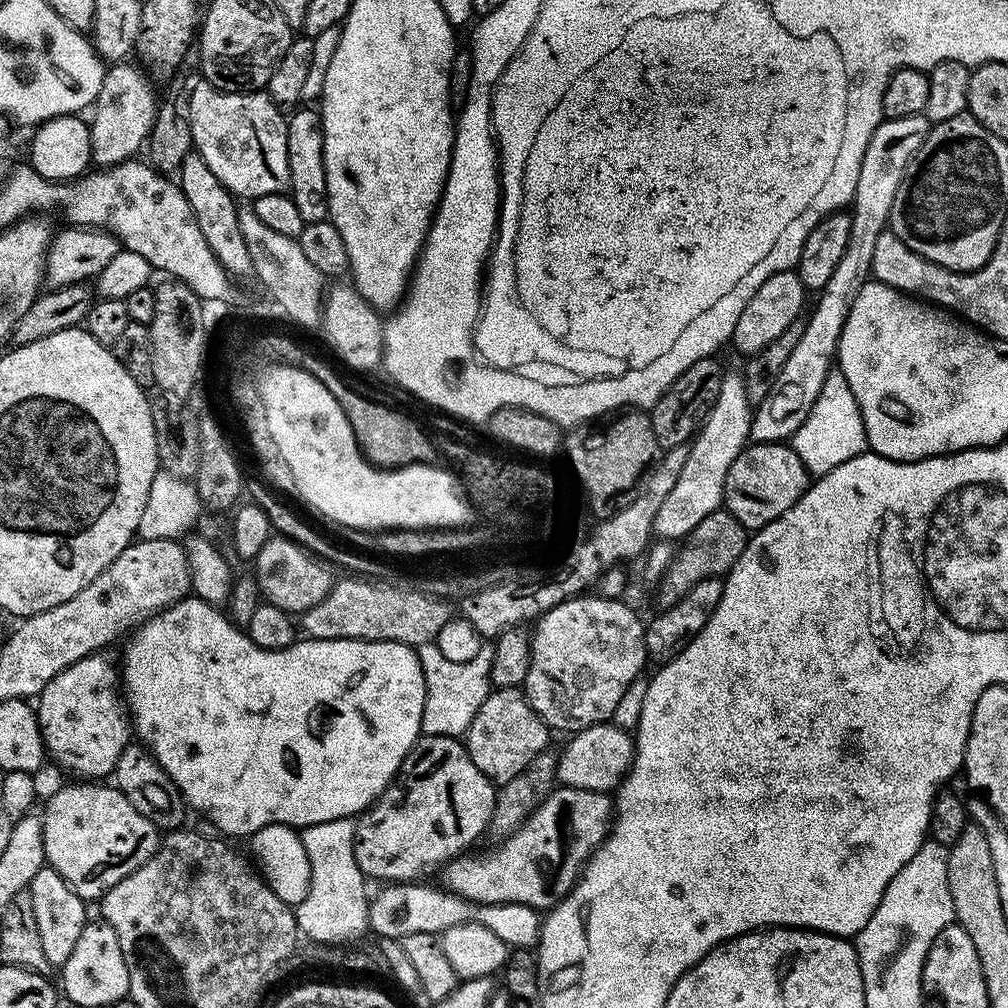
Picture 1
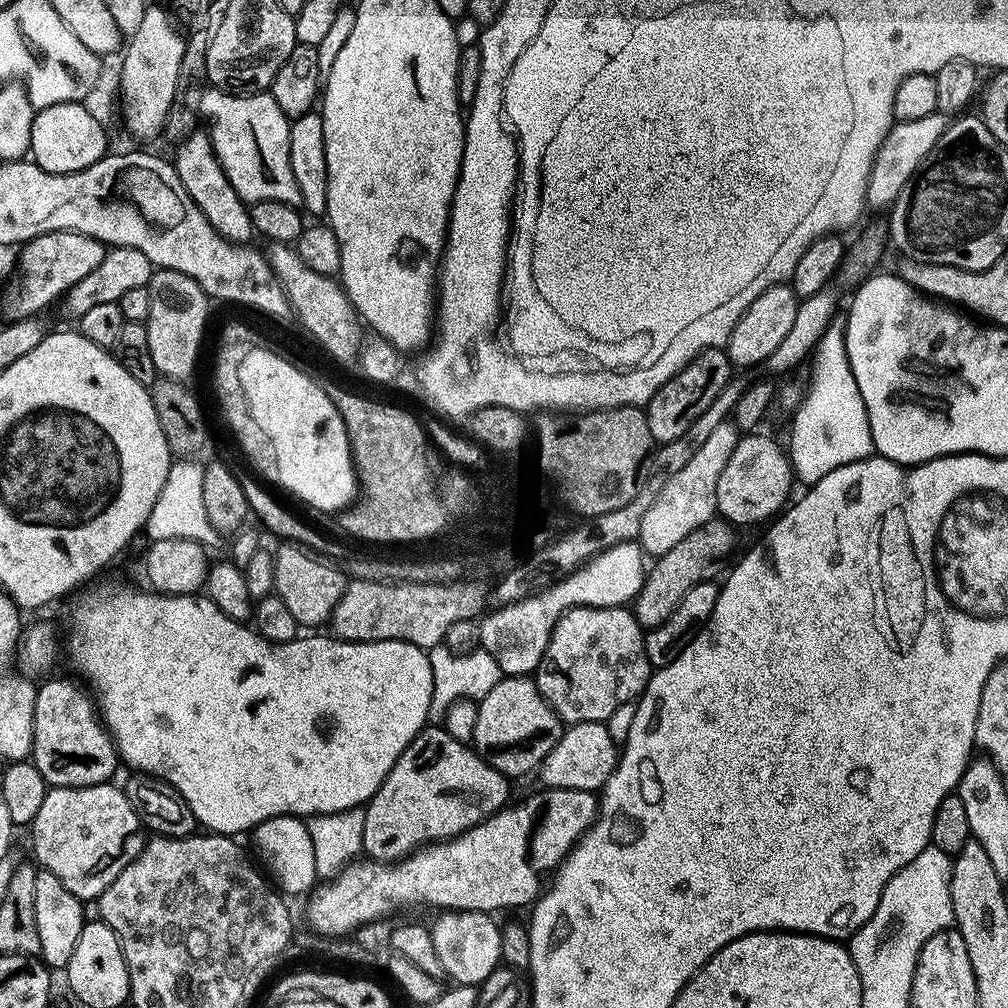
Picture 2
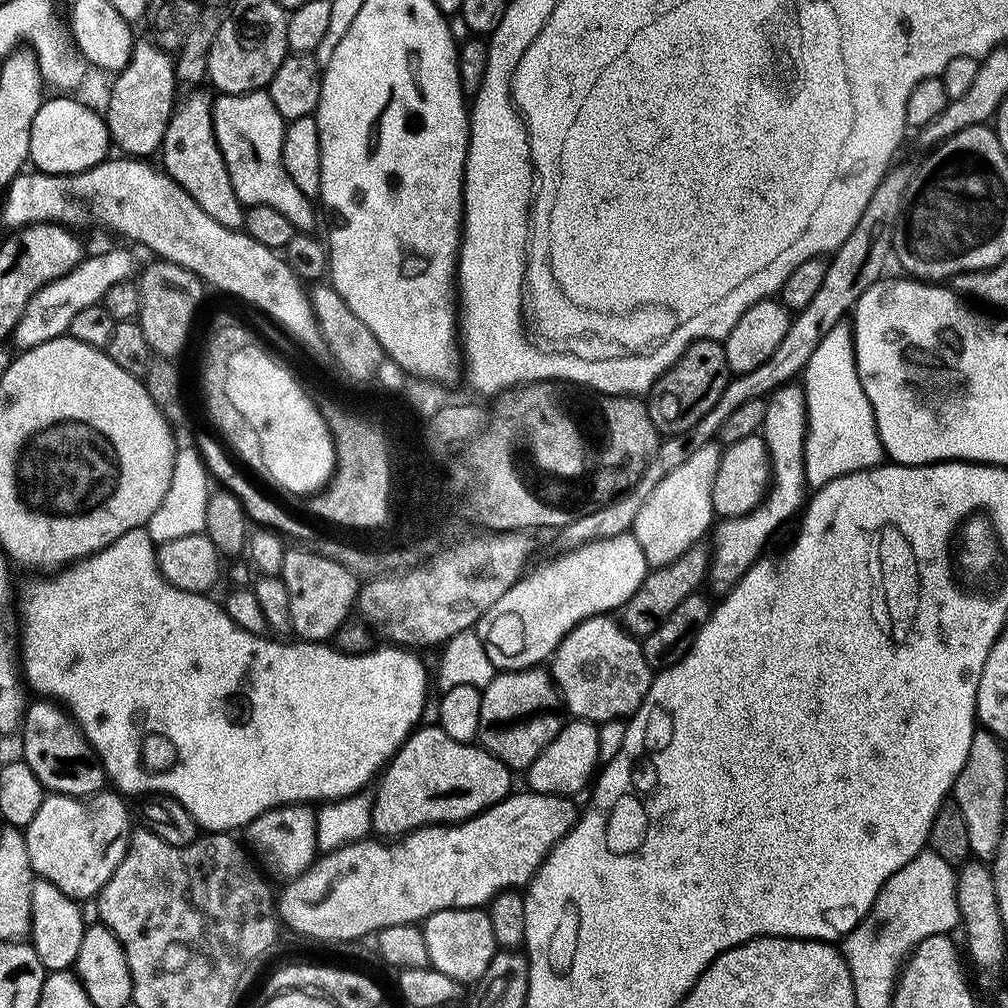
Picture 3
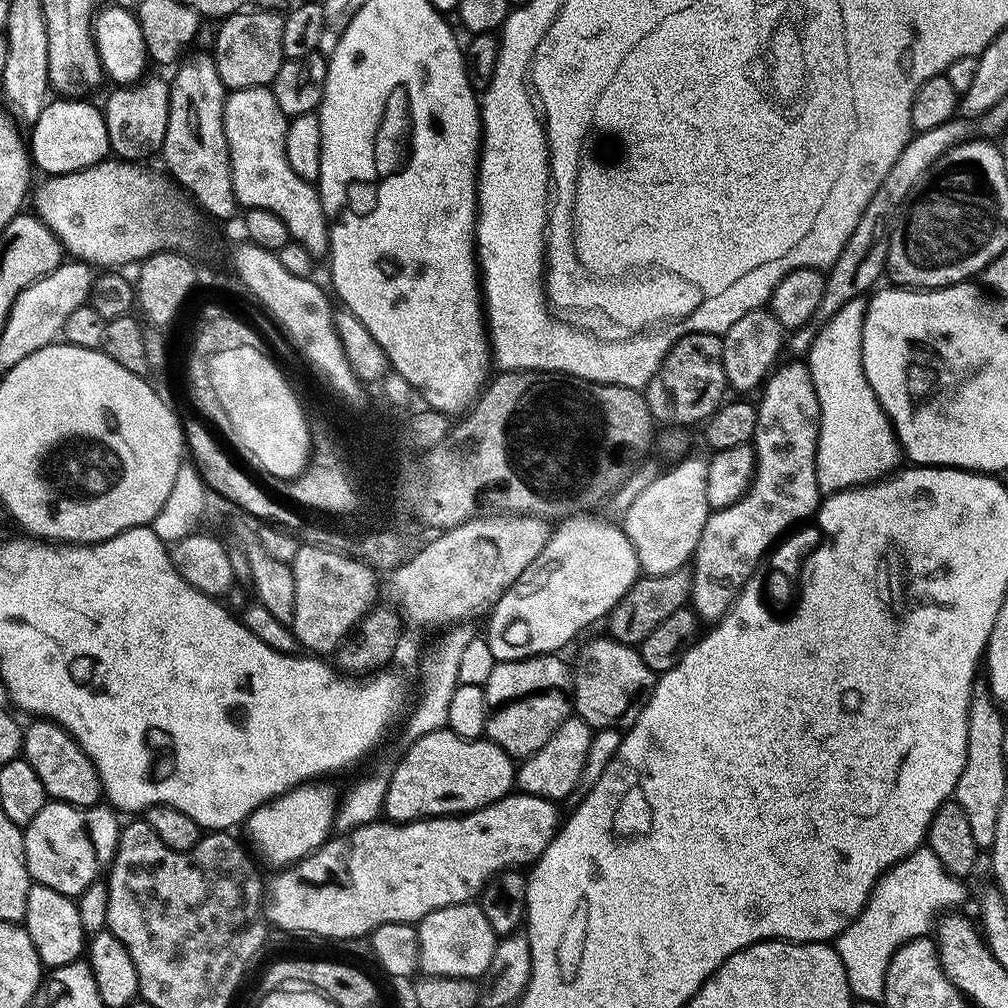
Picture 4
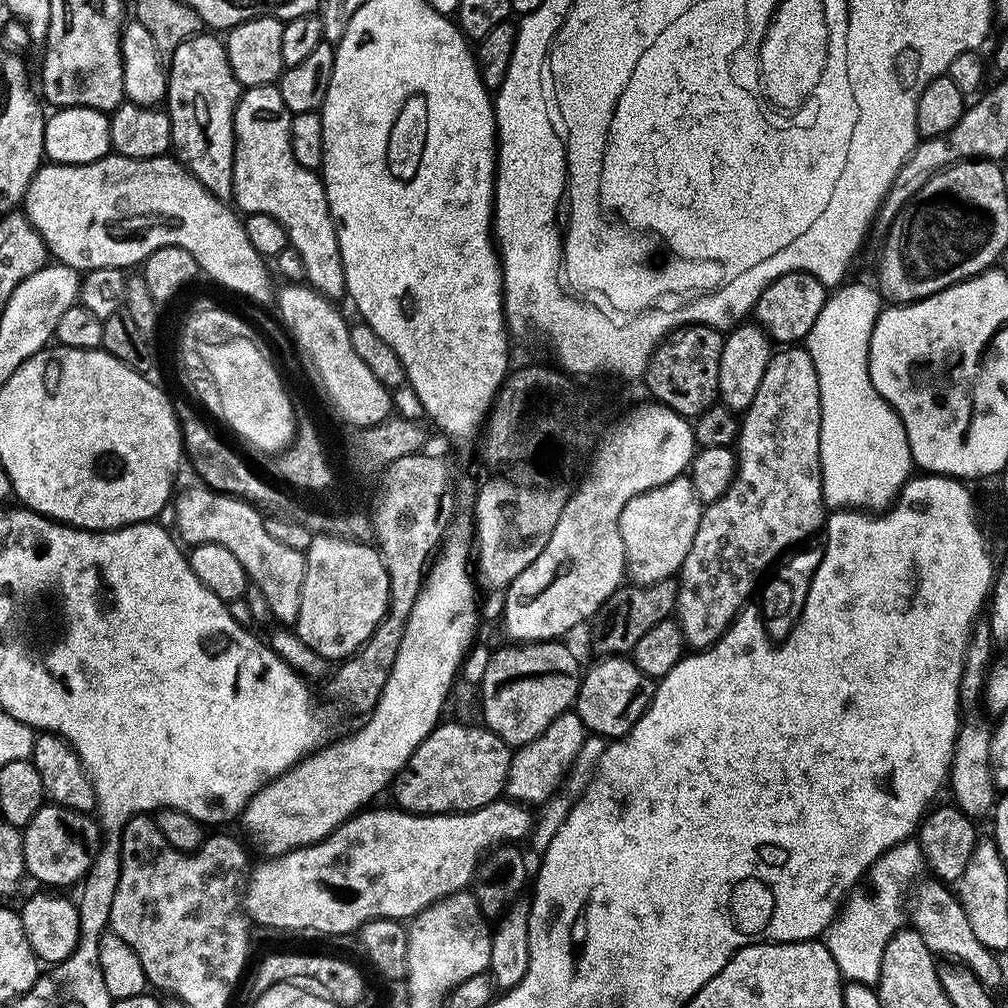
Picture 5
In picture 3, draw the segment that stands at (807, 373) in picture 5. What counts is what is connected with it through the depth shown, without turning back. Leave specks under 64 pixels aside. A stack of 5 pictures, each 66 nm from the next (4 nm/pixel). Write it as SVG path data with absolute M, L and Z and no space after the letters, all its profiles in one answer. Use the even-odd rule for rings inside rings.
M799 383L783 384L767 397L766 418L760 432L768 456L772 460L772 479L764 501L750 514L729 516L721 519L710 532L710 559L708 562L707 587L712 587L717 594L729 592L733 586L754 566L756 560L765 555L764 547L768 539L791 518L803 509L810 496L806 466L804 465L804 447L808 433L808 407L804 389Z

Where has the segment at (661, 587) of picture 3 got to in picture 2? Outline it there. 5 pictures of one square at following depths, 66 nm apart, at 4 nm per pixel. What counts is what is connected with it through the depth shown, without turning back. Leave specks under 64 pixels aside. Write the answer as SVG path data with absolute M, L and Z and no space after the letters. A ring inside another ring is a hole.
M713 518L698 526L698 530L686 534L686 538L678 542L678 546L655 557L653 564L656 565L647 569L644 584L630 604L641 628L647 630L654 626L662 626L662 622L666 622L666 618L674 614L674 609L678 607L678 602L682 602L682 597L685 596L686 590L690 590L690 586L698 582L716 580L719 572L723 573L729 567L733 559L732 551L736 548L736 532L737 529L727 520Z

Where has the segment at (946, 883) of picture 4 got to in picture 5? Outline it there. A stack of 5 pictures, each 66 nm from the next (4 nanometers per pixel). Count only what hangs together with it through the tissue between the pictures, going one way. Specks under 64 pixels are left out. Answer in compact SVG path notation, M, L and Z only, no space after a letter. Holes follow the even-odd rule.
M915 839L903 840L872 863L866 883L851 893L852 898L849 902L847 899L826 933L830 958L834 958L845 981L873 986L878 984L886 946L906 924L904 887L911 880L919 881L925 872L924 850Z

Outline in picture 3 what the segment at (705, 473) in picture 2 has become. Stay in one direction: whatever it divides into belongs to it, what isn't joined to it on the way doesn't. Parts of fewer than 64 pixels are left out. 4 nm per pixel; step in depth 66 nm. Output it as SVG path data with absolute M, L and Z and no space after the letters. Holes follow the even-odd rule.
M719 443L703 444L682 462L675 470L670 470L658 486L654 486L654 494L642 502L642 510L632 523L630 535L642 546L642 554L646 554L649 565L659 566L674 562L686 550L701 543L700 540L709 535L714 524L712 511L712 487L714 474L718 474L718 462L722 448Z

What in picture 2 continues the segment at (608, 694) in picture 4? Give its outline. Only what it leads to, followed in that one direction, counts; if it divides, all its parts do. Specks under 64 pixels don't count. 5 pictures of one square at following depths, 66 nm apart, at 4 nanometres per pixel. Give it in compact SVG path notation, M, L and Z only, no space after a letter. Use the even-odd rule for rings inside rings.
M631 607L619 608L571 608L558 618L550 640L534 673L534 681L545 702L565 725L571 726L583 720L606 722L618 706L626 706L640 699L653 666L646 658L645 629L641 628Z

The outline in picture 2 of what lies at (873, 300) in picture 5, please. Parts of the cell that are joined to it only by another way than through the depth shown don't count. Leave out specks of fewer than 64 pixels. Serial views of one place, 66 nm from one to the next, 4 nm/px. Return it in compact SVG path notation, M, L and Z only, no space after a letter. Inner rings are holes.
M832 322L817 342L811 355L812 385L803 393L800 407L792 420L792 437L786 440L790 453L792 471L795 479L804 486L817 484L830 470L846 466L850 462L866 460L873 455L870 422L862 394L858 394L858 382L850 370L846 354L844 329L839 323Z

